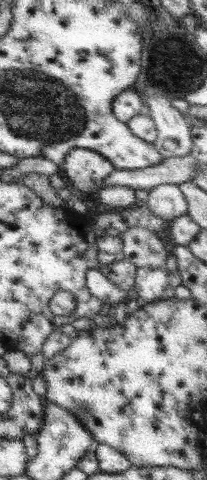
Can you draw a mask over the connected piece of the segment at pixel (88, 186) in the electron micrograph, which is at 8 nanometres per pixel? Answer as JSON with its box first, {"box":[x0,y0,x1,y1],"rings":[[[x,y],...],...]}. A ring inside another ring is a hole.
{"box":[63,148,117,193],"rings":[[[76,148],[70,152],[63,173],[73,185],[86,193],[99,193],[107,177],[117,171],[117,165],[105,154],[94,149]]]}

